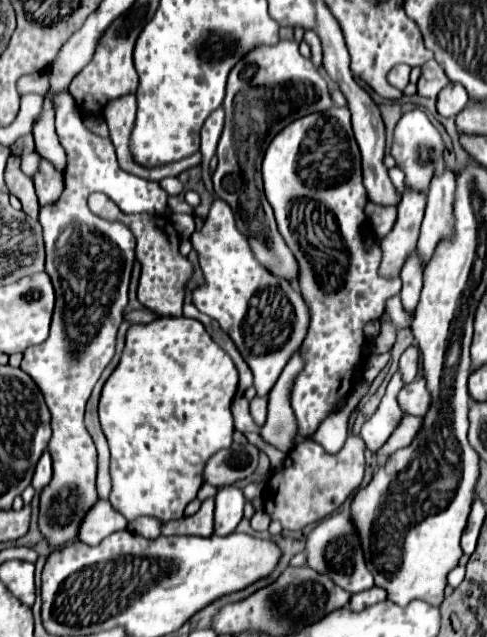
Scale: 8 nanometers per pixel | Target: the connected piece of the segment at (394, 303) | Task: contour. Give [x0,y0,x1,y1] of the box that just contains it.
[387,296,413,328]

